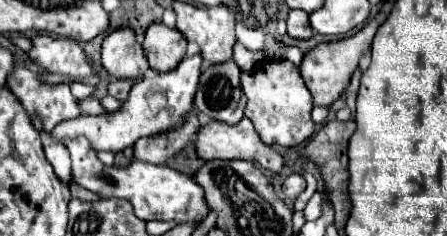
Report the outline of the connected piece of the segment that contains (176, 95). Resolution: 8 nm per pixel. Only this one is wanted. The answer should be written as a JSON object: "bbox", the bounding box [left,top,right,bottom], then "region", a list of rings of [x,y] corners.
{"bbox":[49,55,203,153],"region":[[[199,55],[185,57],[177,69],[169,73],[157,73],[153,77],[145,77],[133,85],[129,91],[127,101],[117,109],[117,111],[107,111],[103,115],[79,115],[69,121],[61,121],[55,125],[55,129],[49,133],[57,141],[65,139],[77,139],[77,137],[87,137],[91,147],[99,151],[113,151],[119,153],[127,147],[133,147],[137,139],[141,137],[155,137],[163,135],[171,129],[177,129],[185,123],[187,115],[193,109],[195,93],[199,87],[199,77],[201,77],[201,65],[203,59]]]}

